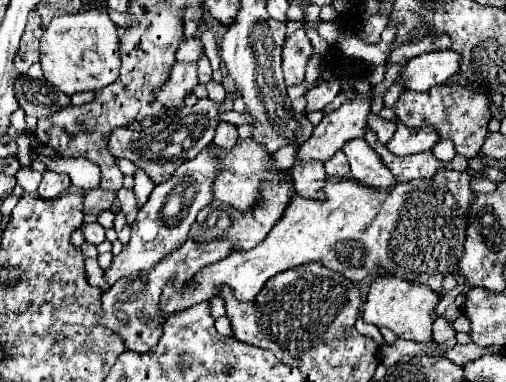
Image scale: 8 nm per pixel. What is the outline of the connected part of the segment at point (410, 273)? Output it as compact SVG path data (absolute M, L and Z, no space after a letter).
M445 169L433 175L429 183L427 179L413 179L407 183L397 181L389 191L373 189L355 179L327 181L323 187L325 199L305 199L301 195L295 195L285 207L283 217L273 225L269 235L257 247L249 251L233 251L223 261L217 261L201 269L201 273L195 275L195 281L199 285L193 291L185 287L165 289L161 309L165 315L169 315L189 305L209 301L213 295L219 293L219 287L223 283L233 289L239 301L251 301L259 293L259 289L265 285L267 279L271 279L273 275L281 271L287 271L287 269L293 269L297 265L305 265L311 261L323 263L325 267L341 273L345 279L353 283L373 281L377 275L393 275L409 283L427 285L429 289L439 293L443 285L443 277L459 271L459 261L465 251L467 217L469 217L469 207L475 197L469 183L471 183L469 171L453 171L453 169Z

